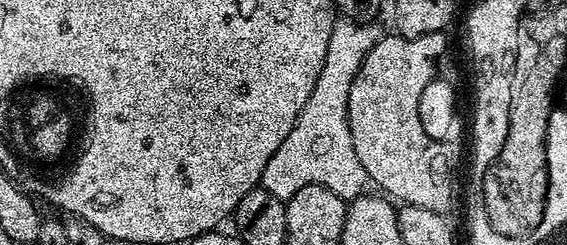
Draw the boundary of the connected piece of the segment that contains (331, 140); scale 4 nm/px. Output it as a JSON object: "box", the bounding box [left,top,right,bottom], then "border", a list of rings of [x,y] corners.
{"box":[261,18,381,202],"border":[[[346,18],[336,19],[333,34],[329,34],[329,51],[325,53],[325,66],[321,66],[321,74],[317,78],[317,86],[313,86],[313,94],[309,94],[309,102],[301,106],[301,114],[297,114],[297,122],[293,130],[289,130],[289,138],[277,146],[277,154],[269,158],[269,166],[265,166],[261,186],[269,190],[269,194],[277,194],[284,202],[291,199],[301,186],[316,184],[333,190],[342,200],[352,201],[364,195],[369,181],[365,174],[365,166],[357,159],[357,150],[353,150],[353,134],[349,134],[347,111],[349,110],[349,90],[353,86],[353,78],[357,70],[361,70],[361,62],[365,62],[367,52],[381,38],[378,23],[360,22]]]}

